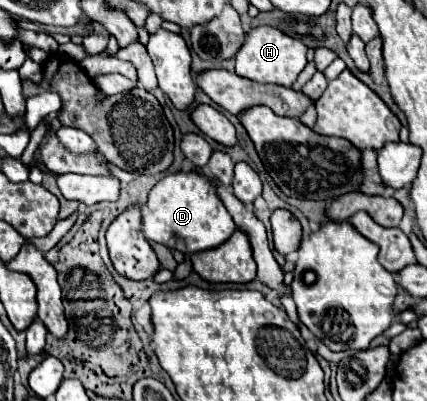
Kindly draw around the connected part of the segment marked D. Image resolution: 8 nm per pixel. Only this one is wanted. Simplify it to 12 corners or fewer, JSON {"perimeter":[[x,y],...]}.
{"perimeter":[[199,171],[165,175],[147,199],[143,235],[181,253],[237,229]]}

